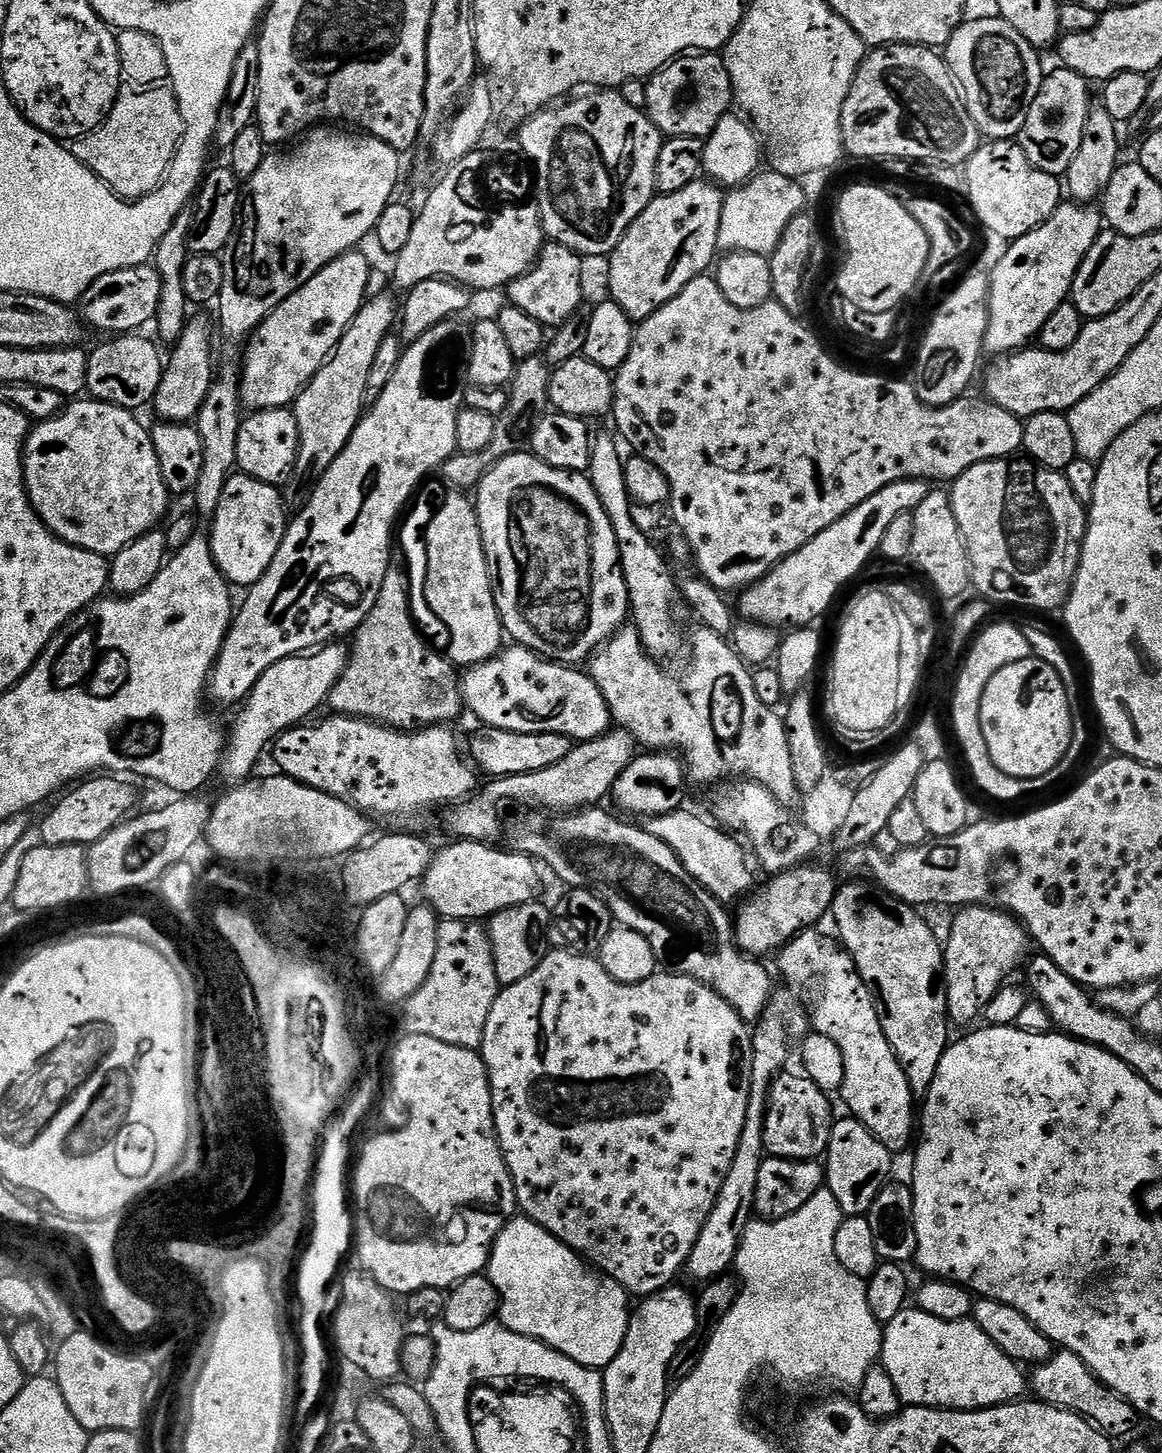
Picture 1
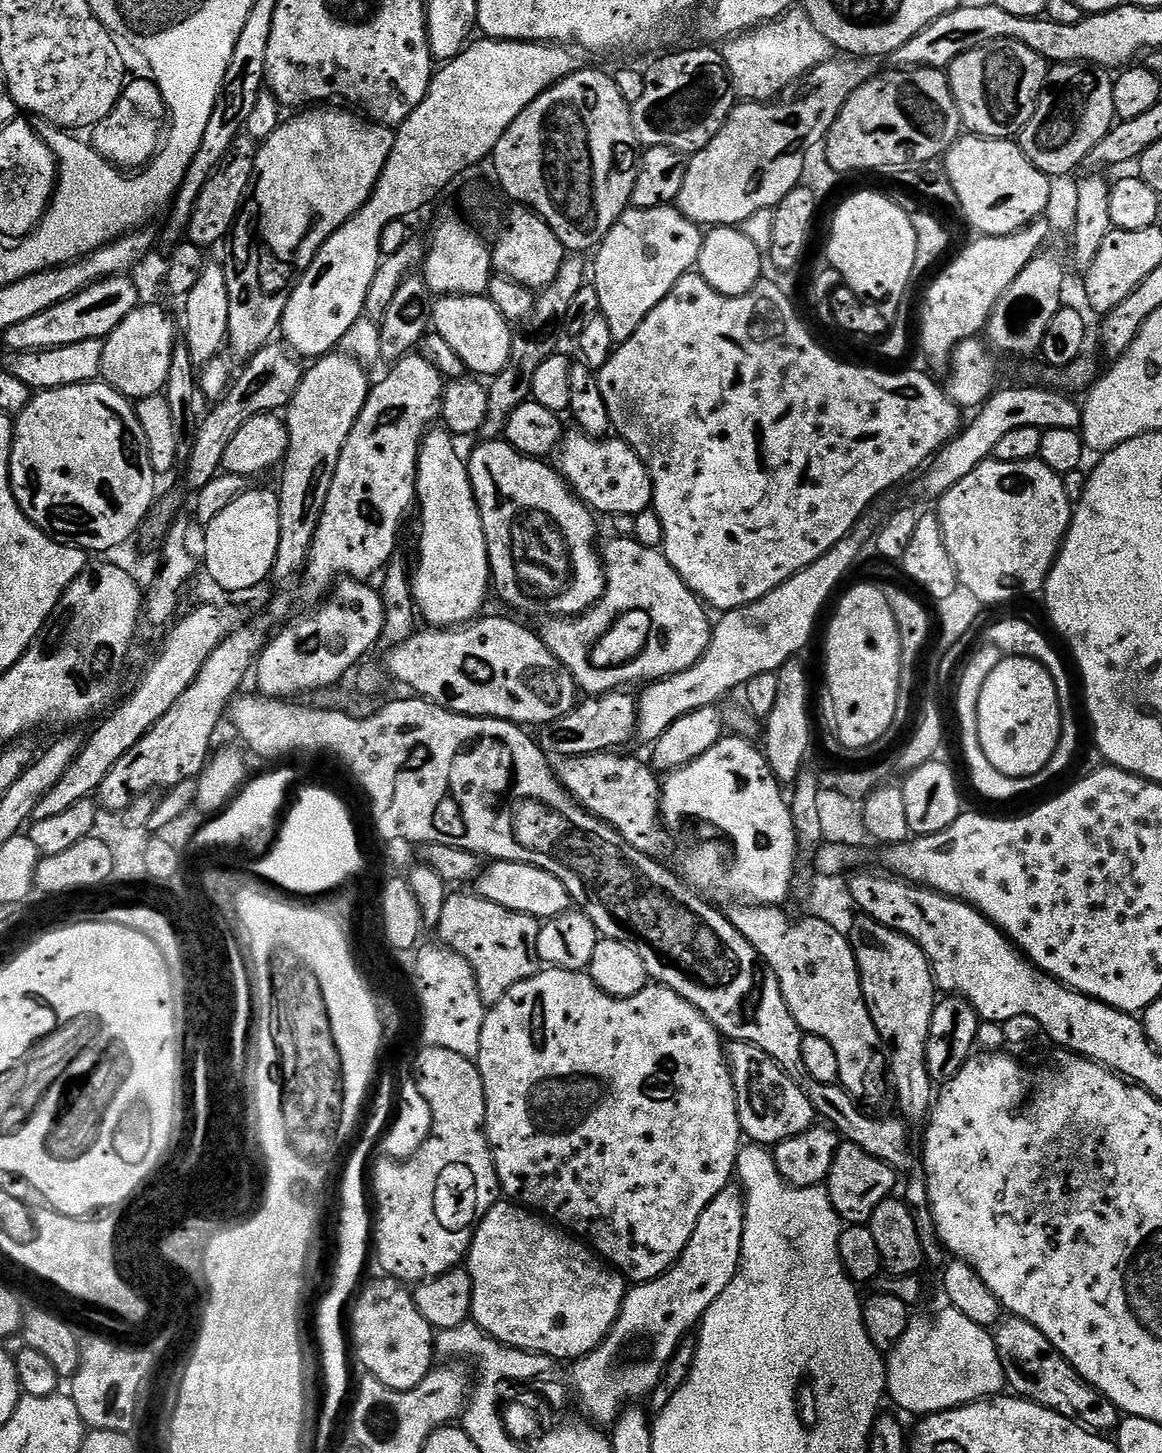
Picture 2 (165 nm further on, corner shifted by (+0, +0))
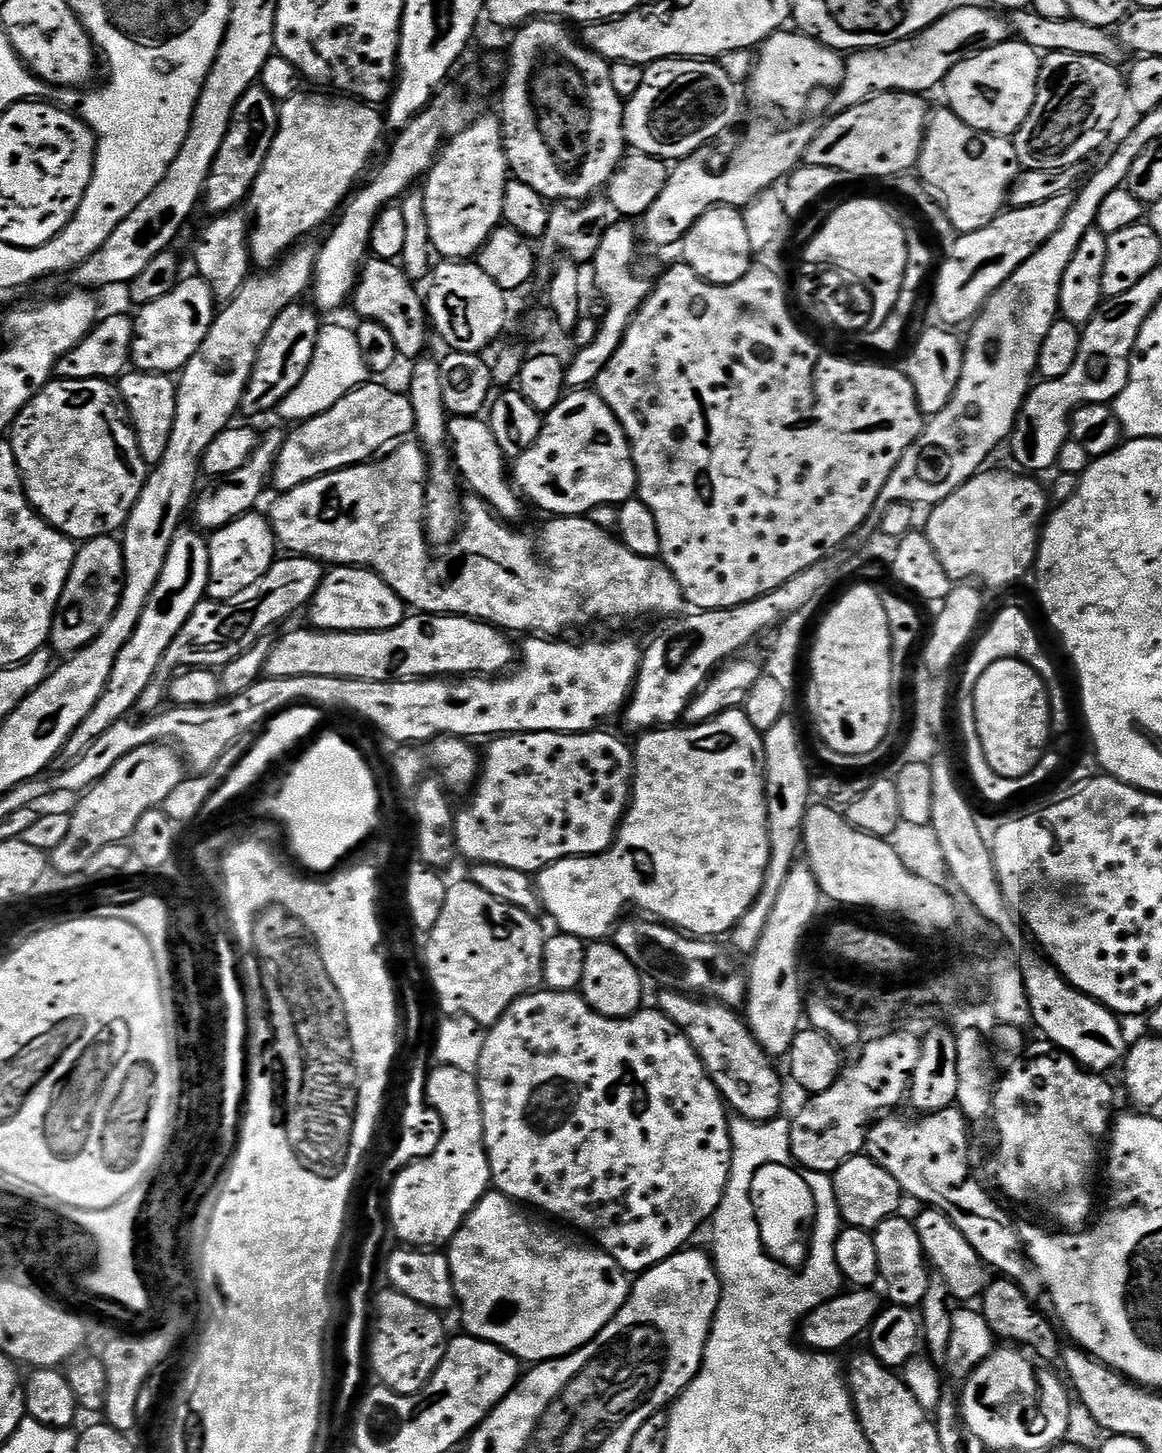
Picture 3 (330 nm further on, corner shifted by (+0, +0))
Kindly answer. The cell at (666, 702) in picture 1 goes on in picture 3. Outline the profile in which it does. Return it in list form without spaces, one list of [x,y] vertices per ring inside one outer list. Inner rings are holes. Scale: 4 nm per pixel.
[[[400,442],[395,445],[389,451],[388,457],[385,458],[385,460],[377,459],[375,462],[367,462],[362,463],[358,465],[354,465],[352,468],[346,468],[346,469],[340,469],[337,472],[334,473],[328,473],[325,476],[320,476],[314,478],[313,481],[308,481],[304,485],[298,486],[296,489],[292,489],[289,492],[282,492],[279,493],[275,498],[276,501],[272,504],[272,512],[270,511],[270,523],[272,526],[272,532],[276,536],[276,542],[277,545],[281,549],[285,548],[285,553],[291,554],[293,556],[308,556],[312,560],[319,560],[321,564],[325,566],[351,566],[353,568],[368,568],[373,572],[374,574],[378,574],[382,578],[382,582],[386,582],[386,586],[390,586],[390,590],[394,590],[394,594],[398,594],[400,596],[400,599],[404,601],[405,605],[409,609],[415,610],[417,613],[420,614],[427,614],[430,616],[465,616],[466,618],[470,618],[471,620],[480,620],[483,622],[483,624],[491,624],[494,628],[499,628],[503,630],[505,633],[513,634],[512,632],[528,632],[524,634],[539,634],[541,637],[544,638],[560,638],[563,637],[565,634],[564,632],[568,632],[571,630],[571,628],[580,628],[583,626],[583,624],[592,624],[595,622],[595,620],[636,620],[639,618],[639,616],[672,616],[671,618],[676,618],[681,615],[685,611],[683,608],[686,608],[686,601],[684,598],[684,590],[680,587],[680,584],[678,581],[674,578],[674,574],[672,571],[667,568],[666,565],[664,565],[664,561],[659,558],[653,558],[651,556],[639,556],[638,554],[634,554],[634,550],[630,550],[628,547],[625,546],[625,544],[622,543],[620,539],[618,539],[611,531],[610,533],[607,532],[604,528],[599,528],[598,525],[595,524],[594,521],[592,521],[592,518],[589,518],[588,516],[565,516],[563,518],[552,518],[549,519],[547,522],[548,525],[545,526],[544,529],[540,532],[540,537],[537,538],[536,544],[534,541],[531,540],[530,537],[527,536],[524,532],[515,532],[513,525],[511,523],[505,522],[500,519],[499,516],[496,515],[495,512],[492,511],[491,508],[489,508],[486,501],[481,500],[479,496],[472,494],[463,501],[462,504],[462,527],[457,532],[455,539],[452,540],[450,544],[447,545],[446,551],[448,553],[445,554],[445,556],[432,556],[433,549],[430,547],[430,543],[428,538],[425,536],[425,502],[424,502],[424,495],[425,495],[425,481],[428,479],[428,459],[425,456],[425,452],[421,445],[419,443],[413,442],[413,444],[408,444],[410,442]]]

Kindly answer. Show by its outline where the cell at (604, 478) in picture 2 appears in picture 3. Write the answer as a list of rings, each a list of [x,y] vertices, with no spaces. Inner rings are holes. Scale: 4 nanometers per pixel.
[[[595,390],[569,391],[558,402],[558,406],[554,406],[554,410],[546,413],[540,426],[539,438],[534,442],[534,446],[530,446],[530,450],[515,457],[510,476],[521,497],[528,504],[537,504],[542,511],[549,512],[547,515],[552,518],[588,516],[595,508],[604,508],[607,504],[625,504],[638,492],[632,448],[618,418]]]

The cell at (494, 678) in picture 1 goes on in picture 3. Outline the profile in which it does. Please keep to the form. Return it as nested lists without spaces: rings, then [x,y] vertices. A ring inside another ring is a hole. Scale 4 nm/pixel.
[[[408,614],[402,623],[385,632],[321,632],[305,626],[275,641],[263,675],[270,678],[321,676],[370,682],[475,675],[492,678],[513,667],[514,648],[512,652],[512,644],[507,639],[511,640],[501,629],[465,616]]]

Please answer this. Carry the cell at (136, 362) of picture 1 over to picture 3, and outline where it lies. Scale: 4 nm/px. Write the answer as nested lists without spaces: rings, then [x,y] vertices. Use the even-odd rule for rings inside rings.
[[[198,274],[185,275],[180,283],[170,290],[170,294],[165,294],[163,298],[158,298],[158,302],[150,302],[139,309],[140,313],[134,316],[134,338],[132,339],[132,359],[131,367],[138,372],[157,372],[163,376],[176,374],[183,370],[194,358],[194,354],[202,346],[210,326],[216,320],[218,311],[218,301],[210,290],[210,286]]]

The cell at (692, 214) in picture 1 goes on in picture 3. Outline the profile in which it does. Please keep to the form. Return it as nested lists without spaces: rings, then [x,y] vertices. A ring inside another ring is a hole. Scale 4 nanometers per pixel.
[[[612,223],[604,232],[602,246],[598,246],[598,254],[590,262],[590,268],[596,271],[596,288],[604,295],[604,300],[608,303],[608,309],[604,312],[604,320],[602,316],[602,319],[599,321],[600,329],[594,338],[594,342],[590,342],[590,346],[579,349],[579,351],[575,353],[577,356],[573,358],[572,364],[570,360],[570,363],[567,365],[564,373],[564,383],[569,389],[584,390],[589,386],[595,385],[598,374],[602,374],[602,370],[608,365],[610,358],[614,358],[618,346],[622,346],[626,330],[630,326],[630,322],[635,318],[637,310],[643,306],[644,300],[652,293],[654,287],[653,281],[651,279],[649,281],[639,280],[639,278],[636,277],[636,236],[638,240],[638,232],[637,229],[635,232],[628,224],[631,223]]]

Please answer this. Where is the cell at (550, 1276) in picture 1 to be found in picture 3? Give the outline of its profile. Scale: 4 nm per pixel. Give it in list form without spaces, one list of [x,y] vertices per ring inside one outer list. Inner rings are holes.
[[[489,1190],[476,1203],[471,1214],[464,1219],[464,1225],[456,1231],[456,1237],[447,1245],[446,1255],[450,1262],[452,1281],[456,1287],[456,1299],[464,1319],[462,1328],[469,1336],[477,1336],[479,1340],[485,1340],[504,1348],[521,1362],[527,1362],[527,1360],[532,1360],[528,1362],[559,1360],[561,1356],[571,1356],[573,1352],[589,1344],[609,1324],[614,1318],[614,1314],[618,1314],[618,1310],[622,1310],[630,1291],[630,1276],[622,1266],[618,1266],[616,1259],[609,1252],[604,1251],[603,1248],[593,1246],[591,1243],[588,1243],[589,1245],[575,1244],[574,1241],[567,1240],[562,1233],[555,1232],[550,1225],[539,1224],[538,1221],[531,1220],[523,1211],[527,1212],[517,1201],[508,1196],[503,1196],[501,1192]]]

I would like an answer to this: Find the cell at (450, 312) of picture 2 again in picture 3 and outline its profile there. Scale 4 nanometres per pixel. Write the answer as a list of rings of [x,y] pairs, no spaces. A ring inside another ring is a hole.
[[[444,260],[437,263],[430,273],[432,285],[426,291],[426,307],[431,327],[445,340],[454,352],[483,353],[487,344],[492,344],[504,328],[508,316],[506,294],[482,270],[476,262]]]

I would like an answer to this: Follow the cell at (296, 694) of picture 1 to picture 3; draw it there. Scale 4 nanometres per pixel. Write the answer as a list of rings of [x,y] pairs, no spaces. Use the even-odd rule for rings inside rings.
[[[336,566],[325,578],[310,605],[313,629],[321,632],[385,632],[398,626],[406,615],[406,605],[378,574],[368,568]]]

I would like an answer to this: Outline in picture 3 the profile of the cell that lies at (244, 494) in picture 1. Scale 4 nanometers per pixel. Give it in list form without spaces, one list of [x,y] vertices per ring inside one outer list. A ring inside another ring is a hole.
[[[249,514],[240,516],[224,528],[217,528],[208,540],[210,550],[210,574],[208,596],[213,600],[235,601],[256,587],[270,570],[278,556],[276,536],[267,515]]]

